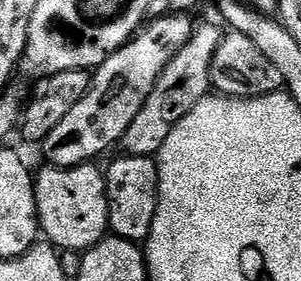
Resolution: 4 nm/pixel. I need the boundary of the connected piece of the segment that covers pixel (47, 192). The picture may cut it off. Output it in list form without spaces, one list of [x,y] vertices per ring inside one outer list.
[[[94,162],[75,168],[46,166],[42,173],[37,173],[34,197],[38,203],[40,232],[55,249],[83,253],[106,239],[110,226],[106,177],[98,166]]]

